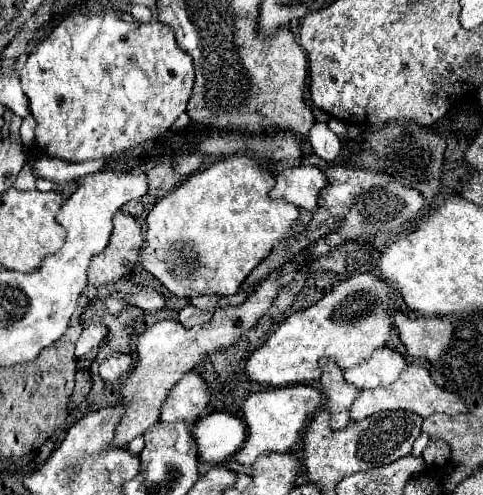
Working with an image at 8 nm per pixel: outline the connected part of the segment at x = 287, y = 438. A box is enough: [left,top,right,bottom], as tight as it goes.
[235,386,323,466]

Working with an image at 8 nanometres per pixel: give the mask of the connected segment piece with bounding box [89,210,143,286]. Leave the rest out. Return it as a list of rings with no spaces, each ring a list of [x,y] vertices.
[[[117,212],[113,216],[113,232],[107,248],[93,256],[89,266],[89,284],[103,286],[127,276],[143,248],[141,228],[131,214]]]

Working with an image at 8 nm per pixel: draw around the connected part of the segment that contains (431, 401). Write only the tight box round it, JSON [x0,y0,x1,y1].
[349,364,467,422]

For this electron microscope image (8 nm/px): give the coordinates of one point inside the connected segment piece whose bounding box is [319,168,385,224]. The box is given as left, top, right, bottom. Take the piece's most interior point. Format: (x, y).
(345, 185)

